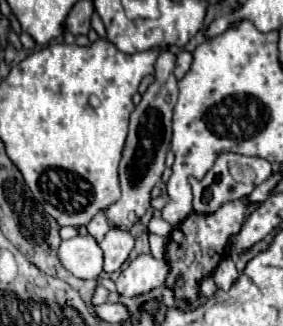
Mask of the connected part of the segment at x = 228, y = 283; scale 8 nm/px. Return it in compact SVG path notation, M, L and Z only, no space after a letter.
M226 256L220 261L219 265L212 273L212 278L216 281L217 287L227 291L239 277L240 274L237 272L233 260Z

